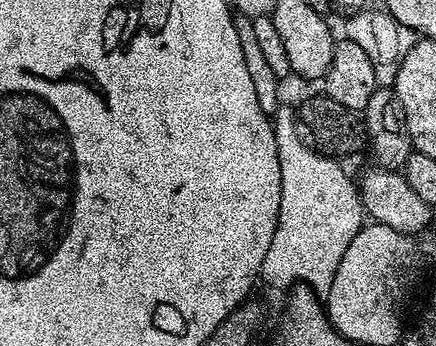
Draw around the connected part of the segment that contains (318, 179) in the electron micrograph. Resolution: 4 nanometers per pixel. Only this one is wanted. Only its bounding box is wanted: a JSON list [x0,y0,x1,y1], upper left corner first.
[260,105,366,297]

